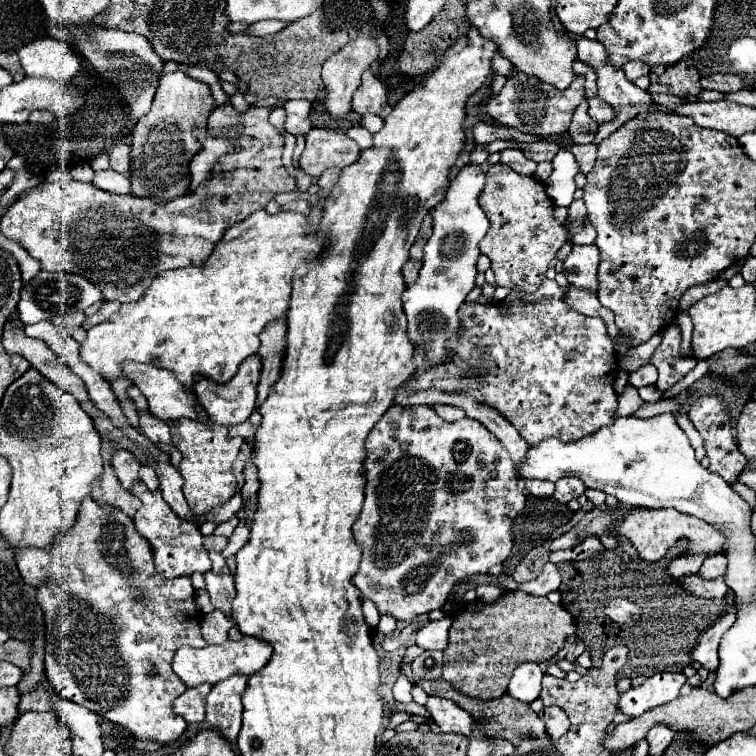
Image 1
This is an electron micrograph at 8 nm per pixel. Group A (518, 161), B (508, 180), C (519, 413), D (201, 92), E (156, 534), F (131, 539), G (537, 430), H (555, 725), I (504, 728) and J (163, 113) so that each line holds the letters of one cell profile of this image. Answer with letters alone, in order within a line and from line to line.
A
B
C G
D J
E
F
H
I

